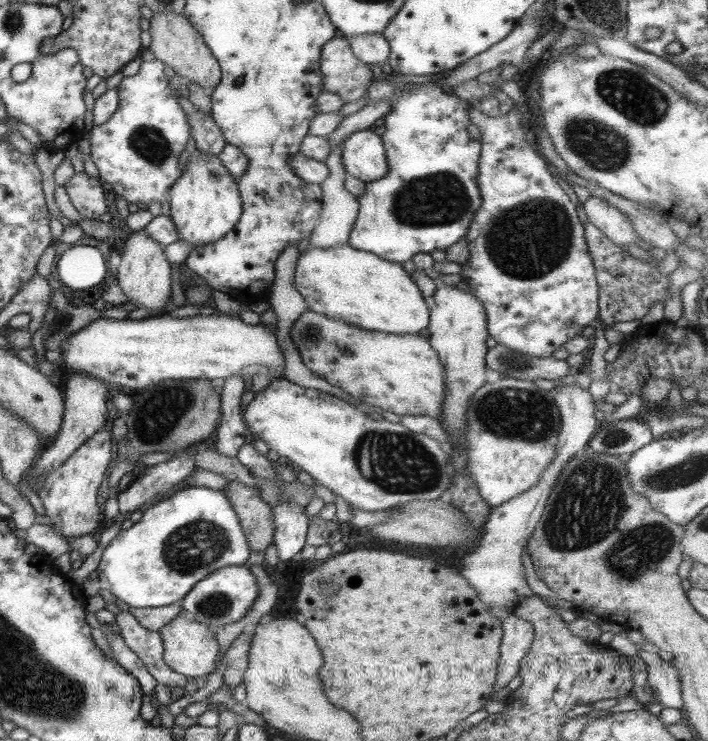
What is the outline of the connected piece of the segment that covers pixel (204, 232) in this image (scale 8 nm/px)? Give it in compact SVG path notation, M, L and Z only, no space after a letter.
M200 153L186 165L180 178L171 186L170 218L176 226L179 240L193 247L216 243L227 236L240 220L244 204L238 190L238 180L232 177L217 156Z

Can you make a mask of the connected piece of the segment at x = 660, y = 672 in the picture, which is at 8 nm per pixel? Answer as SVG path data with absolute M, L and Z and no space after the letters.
M638 650L638 655L646 662L648 690L664 708L683 709L681 680L673 662L666 662L658 654Z

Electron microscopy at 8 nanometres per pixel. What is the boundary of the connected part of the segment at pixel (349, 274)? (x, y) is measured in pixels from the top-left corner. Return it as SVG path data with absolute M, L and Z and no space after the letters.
M348 243L332 246L332 248L308 246L296 260L294 287L304 297L304 302L309 310L324 314L332 320L340 320L350 326L362 328L362 330L420 335L420 330L427 328L430 322L429 310L422 291L410 276L411 274L404 269L401 263L393 263L371 252L352 248Z

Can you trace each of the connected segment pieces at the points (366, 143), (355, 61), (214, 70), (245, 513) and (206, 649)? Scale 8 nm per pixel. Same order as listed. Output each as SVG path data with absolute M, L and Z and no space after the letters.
M369 129L348 137L343 149L343 166L349 176L370 183L387 176L389 165L382 138Z
M334 37L322 46L320 54L323 91L337 94L344 103L367 96L372 69L352 51L349 38Z
M154 12L150 20L149 32L152 38L149 48L153 58L168 64L175 74L198 84L198 87L209 91L216 89L221 78L221 66L208 48L202 34L194 30L194 26L186 20L186 16L172 12L164 12L164 14Z
M228 480L224 494L228 497L252 552L265 552L274 540L273 508L264 502L256 488Z
M180 612L176 618L164 625L159 634L164 646L164 662L174 669L174 672L183 674L187 678L200 677L204 682L208 675L212 674L217 668L216 661L221 646L214 631L206 624L200 624L200 622L193 620L186 612Z

